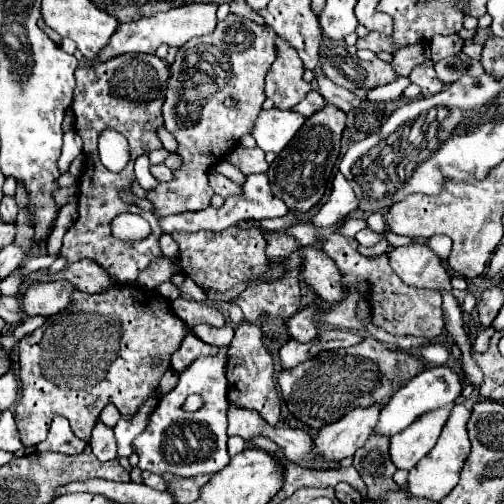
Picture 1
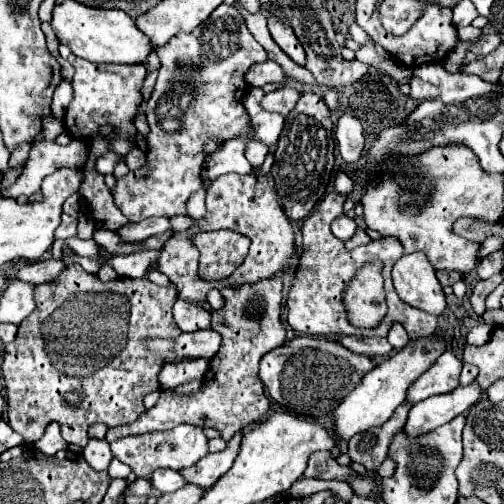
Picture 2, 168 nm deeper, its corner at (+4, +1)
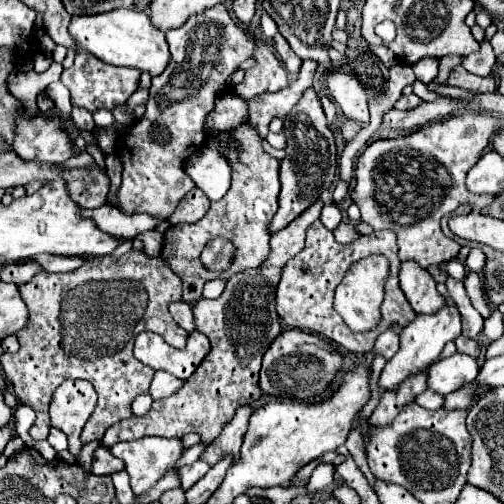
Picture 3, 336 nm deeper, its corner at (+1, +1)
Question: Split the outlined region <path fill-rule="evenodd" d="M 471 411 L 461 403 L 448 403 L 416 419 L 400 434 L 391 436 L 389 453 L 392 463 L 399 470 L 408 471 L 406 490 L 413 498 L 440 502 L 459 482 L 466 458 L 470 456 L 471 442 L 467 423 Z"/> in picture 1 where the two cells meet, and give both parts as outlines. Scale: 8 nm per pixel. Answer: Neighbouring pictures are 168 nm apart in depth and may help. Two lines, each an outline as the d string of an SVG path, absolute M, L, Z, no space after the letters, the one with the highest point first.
M456 402L448 403L444 407L420 415L420 418L400 431L400 434L391 436L389 453L397 469L410 471L433 449L455 404Z
M461 403L452 408L450 418L438 437L436 445L408 471L406 490L413 498L424 498L428 502L440 502L459 482L466 458L470 456L471 442L467 432L467 423L471 411Z

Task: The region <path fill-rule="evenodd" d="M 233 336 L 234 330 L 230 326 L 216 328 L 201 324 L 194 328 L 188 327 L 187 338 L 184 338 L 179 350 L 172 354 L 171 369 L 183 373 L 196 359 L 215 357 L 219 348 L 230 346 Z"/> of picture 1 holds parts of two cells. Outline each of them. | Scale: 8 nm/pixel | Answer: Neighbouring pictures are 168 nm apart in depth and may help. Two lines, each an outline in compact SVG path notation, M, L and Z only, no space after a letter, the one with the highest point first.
M201 324L192 328L192 332L201 342L218 348L230 346L234 336L233 327L230 326L216 328L211 325Z
M188 327L187 338L184 338L179 350L172 354L171 369L176 371L176 373L183 373L185 368L196 362L196 359L203 358L204 356L215 357L218 351L218 347L213 347L213 345L208 345L197 339L192 332L192 328Z

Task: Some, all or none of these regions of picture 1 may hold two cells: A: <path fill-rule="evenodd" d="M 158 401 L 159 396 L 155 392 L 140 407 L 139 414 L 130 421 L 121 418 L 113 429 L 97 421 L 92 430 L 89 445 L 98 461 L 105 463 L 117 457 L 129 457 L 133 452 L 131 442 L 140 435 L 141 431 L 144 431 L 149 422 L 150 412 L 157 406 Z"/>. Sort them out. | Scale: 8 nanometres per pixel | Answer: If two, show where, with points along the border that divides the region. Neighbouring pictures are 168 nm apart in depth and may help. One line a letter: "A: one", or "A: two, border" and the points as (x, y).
A: two, border (113, 429), (112, 434), (115, 438), (117, 456)

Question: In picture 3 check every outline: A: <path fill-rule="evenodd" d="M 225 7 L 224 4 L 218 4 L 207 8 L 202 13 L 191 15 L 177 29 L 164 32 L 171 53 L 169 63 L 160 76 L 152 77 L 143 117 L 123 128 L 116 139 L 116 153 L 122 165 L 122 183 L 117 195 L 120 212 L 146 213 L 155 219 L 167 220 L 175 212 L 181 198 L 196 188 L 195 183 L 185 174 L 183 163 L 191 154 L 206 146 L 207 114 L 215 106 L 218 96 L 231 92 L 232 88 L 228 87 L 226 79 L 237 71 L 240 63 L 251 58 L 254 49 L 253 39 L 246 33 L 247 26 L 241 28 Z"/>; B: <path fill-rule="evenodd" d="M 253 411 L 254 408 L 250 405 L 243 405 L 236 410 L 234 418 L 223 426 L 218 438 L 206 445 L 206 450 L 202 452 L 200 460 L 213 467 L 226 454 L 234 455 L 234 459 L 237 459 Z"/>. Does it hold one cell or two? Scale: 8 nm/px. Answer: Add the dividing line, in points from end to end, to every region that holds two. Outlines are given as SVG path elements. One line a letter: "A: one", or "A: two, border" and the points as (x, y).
A: one
B: one

